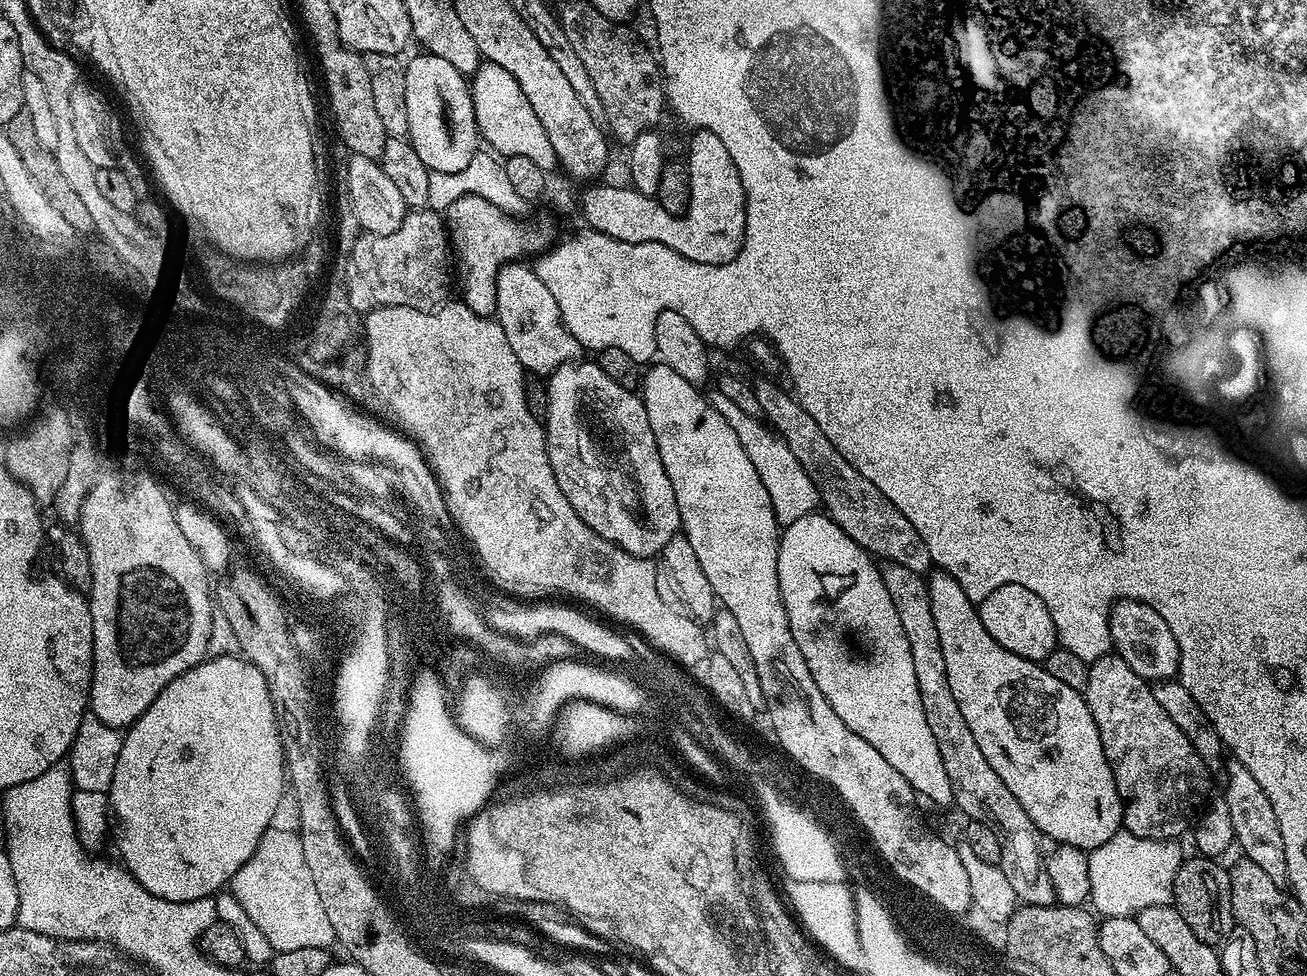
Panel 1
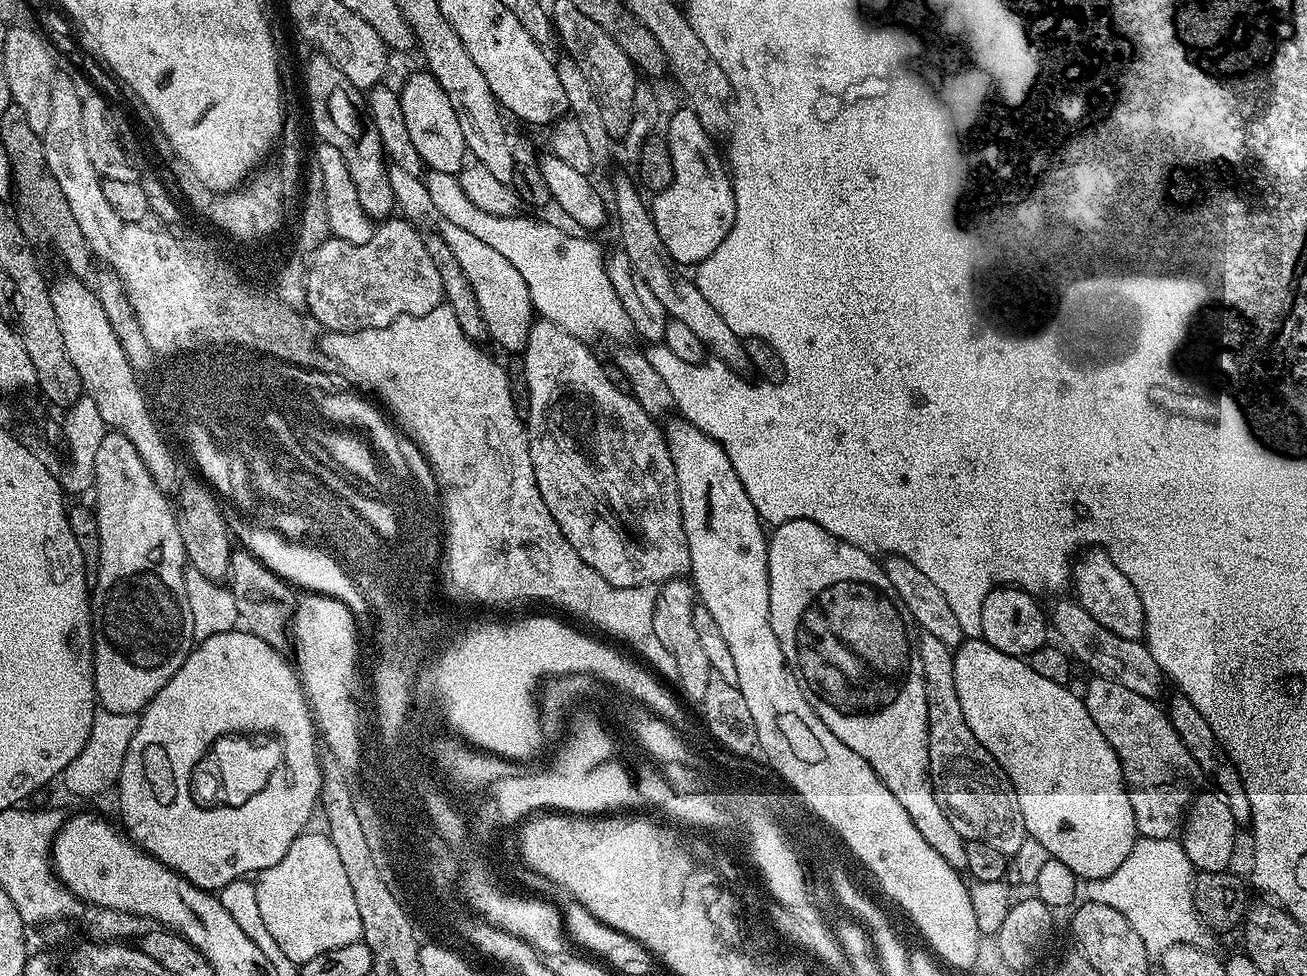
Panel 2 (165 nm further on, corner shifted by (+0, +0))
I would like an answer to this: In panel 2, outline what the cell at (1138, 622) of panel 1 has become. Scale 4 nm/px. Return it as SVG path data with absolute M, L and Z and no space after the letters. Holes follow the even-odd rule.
M1085 547L1072 560L1070 580L1074 588L1076 584L1076 593L1074 593L1076 603L1087 610L1090 618L1094 618L1094 622L1102 622L1102 626L1106 626L1106 630L1110 630L1110 634L1118 634L1118 638L1139 640L1143 637L1142 598L1138 594L1134 582L1130 582L1130 578L1126 578L1126 574L1122 574L1122 570L1118 570L1118 566L1114 566L1114 562L1105 554L1103 548Z

